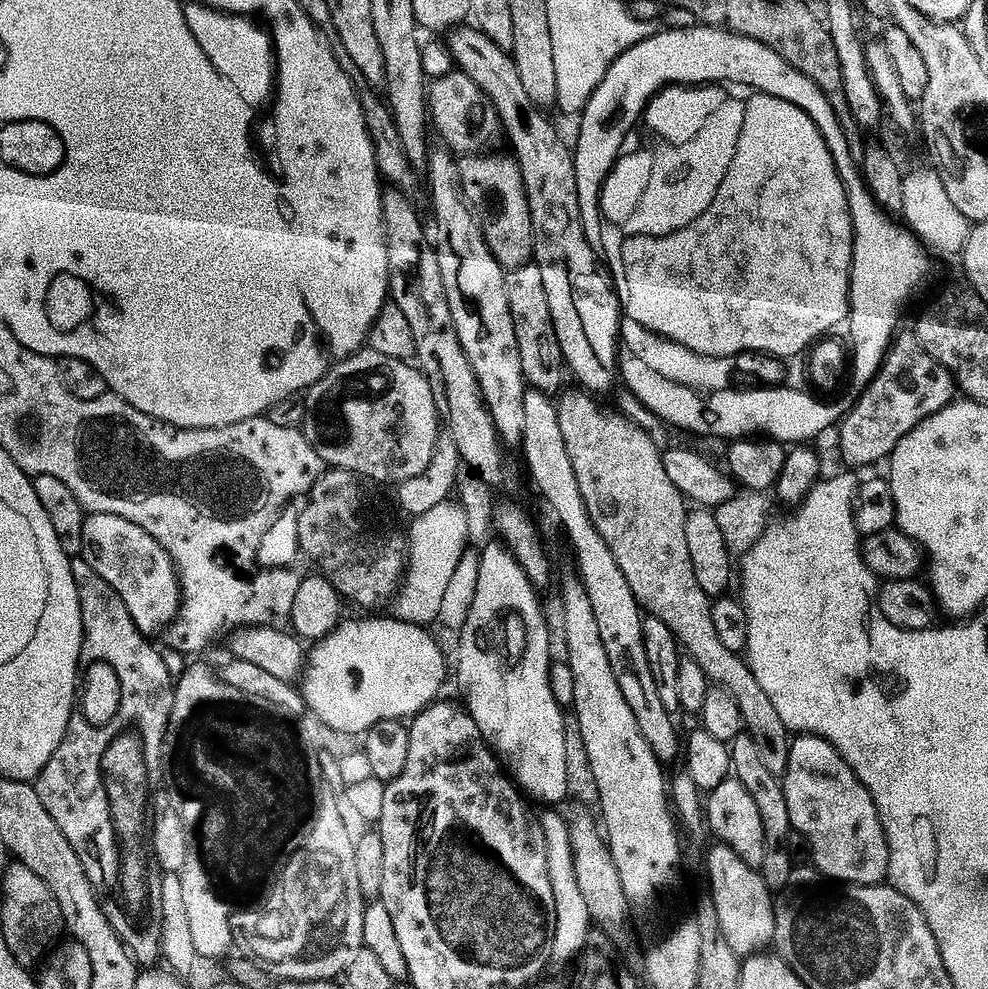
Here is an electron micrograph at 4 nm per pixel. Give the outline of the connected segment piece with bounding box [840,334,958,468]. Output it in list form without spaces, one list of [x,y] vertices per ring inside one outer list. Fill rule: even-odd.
[[[903,334],[895,337],[894,343],[884,357],[884,364],[880,372],[870,382],[867,389],[859,393],[860,401],[848,412],[848,417],[840,424],[840,456],[852,468],[868,468],[871,464],[880,464],[889,459],[895,448],[911,431],[931,415],[938,414],[940,410],[951,404],[954,400],[953,393],[958,390],[952,373],[929,354],[924,352],[915,335]]]

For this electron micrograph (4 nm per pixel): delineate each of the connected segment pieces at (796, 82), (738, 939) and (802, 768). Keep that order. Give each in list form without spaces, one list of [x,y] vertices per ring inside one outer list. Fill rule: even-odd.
[[[707,26],[692,27],[696,28],[676,28],[673,32],[660,30],[656,35],[656,42],[648,41],[648,48],[644,48],[640,52],[640,62],[636,58],[618,57],[613,62],[613,65],[610,66],[609,72],[602,78],[601,85],[594,90],[593,96],[589,98],[588,104],[585,105],[582,115],[579,117],[580,137],[577,138],[576,144],[574,143],[576,181],[578,182],[578,194],[576,197],[580,200],[580,213],[584,219],[584,234],[593,246],[599,246],[602,242],[602,230],[598,230],[598,224],[602,224],[604,216],[606,216],[602,212],[602,194],[600,194],[600,188],[598,188],[602,168],[606,166],[608,156],[614,150],[616,142],[620,142],[624,135],[637,131],[638,125],[630,122],[630,118],[638,118],[636,117],[634,102],[636,104],[642,102],[640,96],[644,94],[644,84],[654,84],[654,82],[644,82],[644,80],[656,80],[658,74],[668,74],[668,76],[674,74],[674,80],[678,80],[680,86],[690,86],[690,88],[706,88],[710,84],[716,84],[716,86],[726,84],[734,102],[756,102],[760,92],[776,92],[780,96],[796,100],[798,104],[802,104],[804,108],[808,108],[812,112],[816,122],[826,132],[826,136],[822,136],[822,140],[824,140],[826,146],[829,146],[828,108],[832,105],[832,102],[822,94],[822,90],[810,77],[802,74],[794,66],[790,66],[790,62],[786,62],[774,50],[762,46],[762,42],[751,40],[745,36],[737,36],[734,32],[724,32],[721,28],[710,28]],[[660,48],[662,48],[662,62],[660,62],[660,58],[656,58],[656,62],[650,62],[650,50],[660,52]]]
[[[719,842],[713,845],[708,852],[708,884],[712,887],[710,895],[714,902],[714,910],[718,910],[718,922],[722,925],[722,935],[726,937],[726,942],[730,942],[730,950],[734,950],[736,956],[741,958],[759,956],[767,949],[764,947],[767,944],[769,947],[776,938],[774,893],[766,886],[764,877],[757,869],[746,866],[746,862],[742,862],[742,858],[738,858],[726,845]]]
[[[797,735],[789,746],[789,760],[786,763],[782,783],[786,794],[786,806],[790,809],[790,822],[795,831],[804,835],[808,844],[810,860],[821,876],[842,884],[880,886],[888,877],[888,836],[884,833],[884,823],[876,809],[874,798],[866,786],[862,786],[860,776],[850,770],[846,758],[834,750],[830,742],[817,736]]]

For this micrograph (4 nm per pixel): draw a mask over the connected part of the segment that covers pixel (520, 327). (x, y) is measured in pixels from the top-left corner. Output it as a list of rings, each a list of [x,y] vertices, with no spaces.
[[[533,262],[525,267],[511,269],[506,278],[506,294],[509,295],[511,314],[517,320],[515,332],[526,381],[535,390],[554,394],[562,384],[562,376],[558,369],[562,370],[564,363],[559,356],[559,347],[554,343],[555,332],[549,299],[546,298],[545,286],[542,283],[542,272]]]

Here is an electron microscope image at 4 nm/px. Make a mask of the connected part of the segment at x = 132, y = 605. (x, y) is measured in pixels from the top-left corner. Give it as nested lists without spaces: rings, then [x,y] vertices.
[[[93,512],[85,515],[82,526],[82,558],[94,566],[94,571],[126,602],[130,618],[142,635],[152,638],[155,632],[163,633],[180,612],[182,593],[176,567],[166,550],[142,526],[134,526],[118,514]]]

